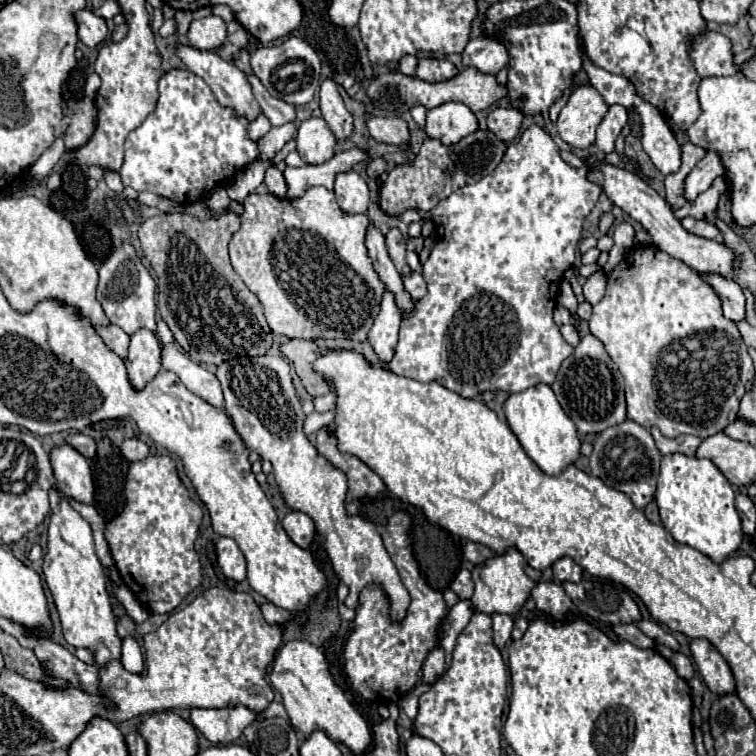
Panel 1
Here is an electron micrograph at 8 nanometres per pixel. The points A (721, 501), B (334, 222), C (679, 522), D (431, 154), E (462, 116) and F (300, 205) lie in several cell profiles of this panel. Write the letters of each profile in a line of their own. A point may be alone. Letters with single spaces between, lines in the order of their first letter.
A C
B F
D
E

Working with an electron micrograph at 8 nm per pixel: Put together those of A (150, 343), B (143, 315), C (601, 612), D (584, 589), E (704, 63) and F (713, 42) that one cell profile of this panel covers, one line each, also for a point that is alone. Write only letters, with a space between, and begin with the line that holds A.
A
B
C D
E F

